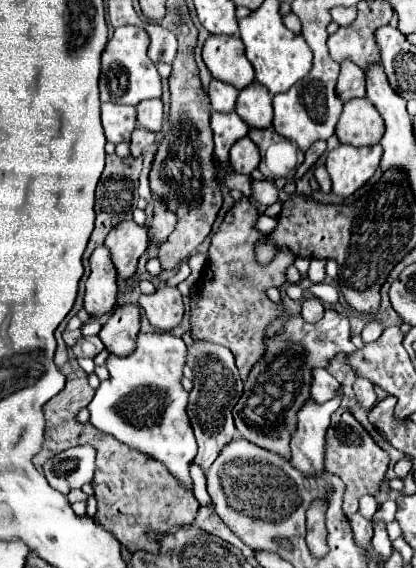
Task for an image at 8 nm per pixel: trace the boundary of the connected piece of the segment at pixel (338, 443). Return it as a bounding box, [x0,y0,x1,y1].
[324,408,390,516]

